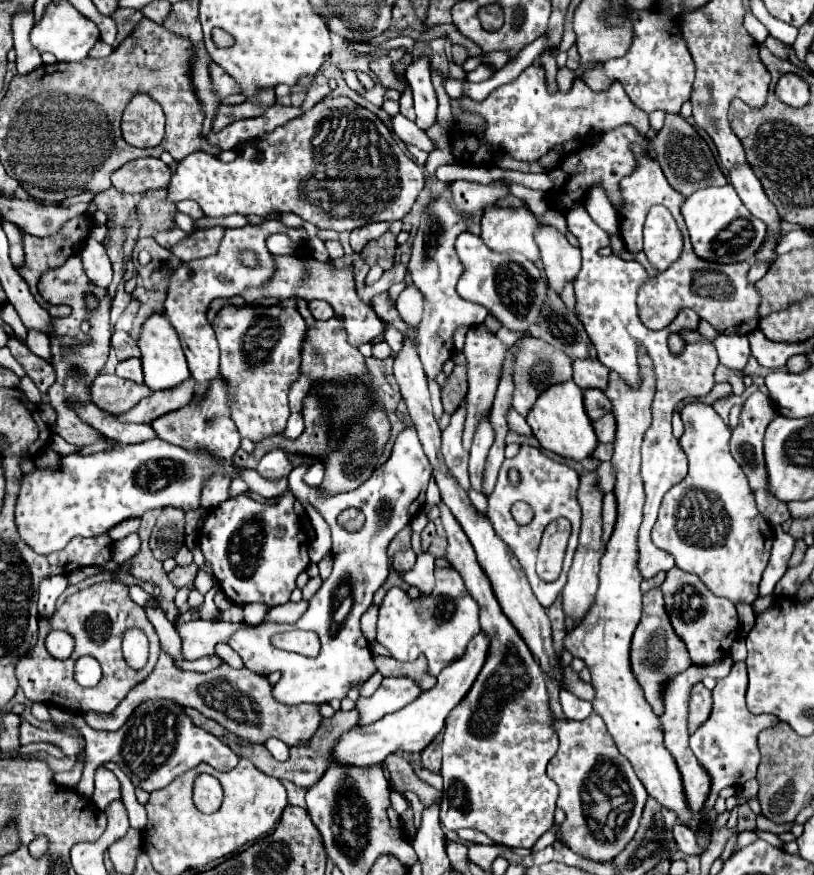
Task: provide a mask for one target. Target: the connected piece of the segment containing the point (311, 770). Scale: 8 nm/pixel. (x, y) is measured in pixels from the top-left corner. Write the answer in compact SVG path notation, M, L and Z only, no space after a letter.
M187 708L187 714L189 714L189 718L193 720L193 724L197 724L197 726L201 726L203 730L211 732L213 736L217 736L223 744L227 744L233 752L237 752L239 758L247 758L249 762L253 762L253 764L255 764L261 772L265 772L267 776L273 776L273 778L277 778L277 780L289 780L289 782L293 782L293 784L299 786L299 788L311 788L313 784L317 784L317 780L321 780L323 772L325 772L327 766L329 766L329 756L331 756L333 744L337 742L337 736L341 736L341 732L353 728L353 726L359 722L359 712L357 712L357 710L351 710L351 712L339 710L339 712L335 712L331 718L325 718L325 720L321 722L321 728L313 734L313 738L309 740L309 744L295 744L295 746L291 746L291 748L289 748L289 756L291 756L291 758L289 758L287 762L277 762L273 756L269 756L269 750L267 750L263 744L251 744L251 742L247 742L247 740L241 740L239 736L227 732L227 730L221 728L217 722L205 718L201 712L197 712L197 710L193 710L193 708Z

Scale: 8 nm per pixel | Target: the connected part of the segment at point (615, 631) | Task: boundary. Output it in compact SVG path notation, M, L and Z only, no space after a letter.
M639 350L639 374L641 382L639 388L631 388L617 372L609 372L607 384L607 398L613 404L613 414L617 420L617 436L615 436L615 452L613 452L613 466L617 474L615 482L615 496L617 496L617 524L613 530L611 540L607 542L607 550L601 558L601 572L599 572L599 590L593 608L587 612L585 620L565 636L565 650L573 658L581 658L591 672L591 686L595 688L593 712L599 714L607 726L607 732L613 736L615 746L619 752L633 764L637 778L643 782L645 790L651 798L655 798L663 808L677 814L677 820L695 832L713 830L717 812L715 808L703 806L701 810L693 812L685 798L685 788L681 780L681 772L663 744L661 722L653 714L651 706L643 698L639 684L629 668L629 644L631 636L641 618L641 576L637 572L637 530L643 519L643 505L645 503L644 486L641 484L639 464L641 464L641 436L651 422L651 402L655 390L655 372L653 362L647 352Z

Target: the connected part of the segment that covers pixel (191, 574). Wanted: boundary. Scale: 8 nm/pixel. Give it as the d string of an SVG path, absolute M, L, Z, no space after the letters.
M193 562L189 566L175 566L167 576L169 576L169 580L177 588L181 588L181 586L185 586L185 584L189 584L189 582L195 580L195 576L197 576L197 564Z

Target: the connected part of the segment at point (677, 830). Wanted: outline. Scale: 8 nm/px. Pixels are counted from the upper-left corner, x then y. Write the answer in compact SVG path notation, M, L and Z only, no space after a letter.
M675 824L673 836L675 836L677 846L679 846L679 850L681 850L683 854L701 856L701 854L705 852L705 848L697 844L697 838L693 836L693 832L689 832L689 828L681 828L681 824Z

